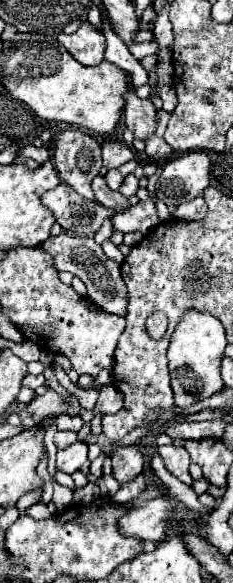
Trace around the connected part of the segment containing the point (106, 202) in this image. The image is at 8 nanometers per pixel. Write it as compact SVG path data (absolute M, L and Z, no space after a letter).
M97 175L97 177L93 179L91 187L93 187L93 193L95 193L97 201L99 201L103 207L115 209L115 213L123 213L123 211L127 211L127 209L131 207L129 199L125 199L119 191L111 191L101 175Z

